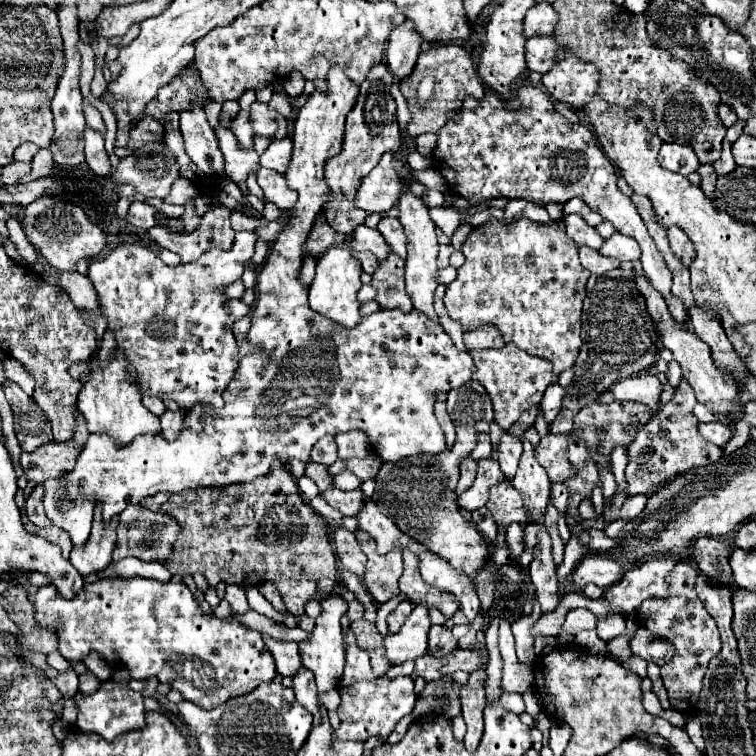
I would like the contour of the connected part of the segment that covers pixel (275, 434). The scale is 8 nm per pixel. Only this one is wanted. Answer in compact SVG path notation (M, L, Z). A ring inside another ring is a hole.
M332 64L328 76L326 76L326 86L328 90L314 90L306 104L300 108L298 112L298 118L296 118L296 128L294 128L294 152L292 152L292 164L290 164L290 170L286 174L286 180L288 180L288 186L292 190L298 192L298 202L294 204L294 214L290 216L290 226L286 226L286 230L282 230L282 234L278 236L278 244L272 246L272 252L264 264L264 268L258 272L258 282L256 282L256 302L254 302L254 308L252 308L252 324L250 324L250 330L246 334L246 340L240 344L240 352L238 352L238 368L234 372L234 378L230 382L230 386L224 390L224 408L220 410L214 410L212 406L194 406L194 410L188 410L186 414L186 422L180 430L180 434L176 436L174 442L166 442L164 438L156 436L156 438L136 438L134 442L130 442L130 446L124 446L124 448L116 448L114 442L110 442L110 438L98 438L98 434L90 434L88 442L84 444L78 460L76 460L76 466L74 470L70 470L66 474L66 482L68 486L74 486L78 488L82 494L92 494L94 496L94 506L100 506L102 508L102 516L106 522L110 522L114 516L118 516L122 510L126 510L130 504L140 504L144 498L156 494L156 492L184 492L184 490L190 490L190 488L198 488L198 486L226 486L226 484L234 484L234 482L252 482L254 478L258 476L264 476L268 470L270 470L270 464L274 460L280 460L280 462L290 462L294 458L302 460L302 462L308 462L310 460L310 450L312 446L326 434L336 434L336 432L346 432L346 430L362 430L368 434L370 438L370 444L376 448L376 454L384 460L384 462L398 462L400 458L408 458L408 456L422 456L422 454L438 454L446 448L446 436L444 436L444 430L440 428L436 416L434 416L434 400L436 400L436 392L440 390L452 390L454 386L462 386L466 384L470 378L472 378L472 372L474 372L474 362L472 362L472 356L468 352L462 352L458 350L450 336L444 332L444 328L436 322L430 322L424 314L418 314L418 310L412 310L408 314L404 314L402 310L378 310L374 314L368 314L368 316L362 316L360 322L354 326L354 328L344 328L340 324L336 324L334 320L322 316L322 314L316 314L310 310L308 306L308 288L304 288L300 282L298 282L298 274L300 274L300 266L302 266L302 238L306 238L306 230L310 230L310 226L314 224L314 218L316 214L322 210L322 204L326 202L328 198L328 186L322 182L322 162L334 154L338 154L338 150L342 148L342 134L344 134L344 120L348 116L348 112L354 108L356 100L358 100L358 84L352 82L344 68L338 66L338 64Z

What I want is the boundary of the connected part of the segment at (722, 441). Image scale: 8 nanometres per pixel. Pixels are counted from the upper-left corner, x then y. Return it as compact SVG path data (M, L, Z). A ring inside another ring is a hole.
M710 422L710 424L700 424L698 432L704 440L716 444L718 448L726 446L726 442L732 438L732 428L724 422Z

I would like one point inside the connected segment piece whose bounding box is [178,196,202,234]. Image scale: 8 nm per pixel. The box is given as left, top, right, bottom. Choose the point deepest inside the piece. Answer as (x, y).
(190, 220)

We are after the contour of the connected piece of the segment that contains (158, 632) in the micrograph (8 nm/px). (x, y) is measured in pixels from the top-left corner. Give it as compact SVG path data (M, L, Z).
M104 578L94 584L86 584L78 598L62 598L54 586L40 586L34 594L28 594L34 606L36 622L40 628L50 628L58 636L58 652L68 662L82 662L90 652L102 656L110 666L124 666L132 678L158 678L160 684L168 684L178 690L184 700L194 702L204 710L212 710L234 696L252 692L258 684L270 682L276 676L272 654L266 650L260 632L246 630L240 622L218 620L216 616L202 614L198 602L186 584L156 582L146 578L132 578L130 582L120 578Z

